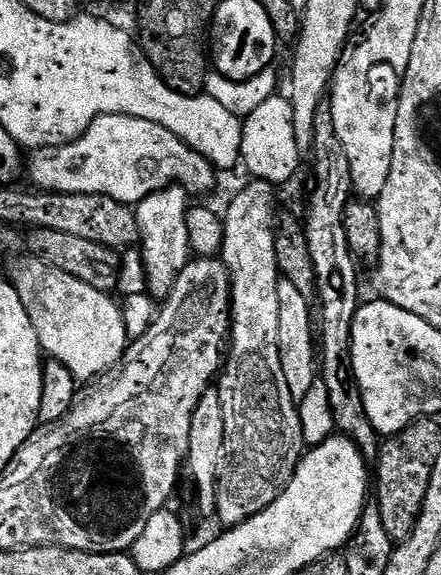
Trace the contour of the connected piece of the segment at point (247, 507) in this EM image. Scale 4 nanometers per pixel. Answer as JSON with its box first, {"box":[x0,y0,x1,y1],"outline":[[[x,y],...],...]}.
{"box":[216,179,305,527],"outline":[[[257,179],[249,180],[249,185],[233,199],[228,205],[228,214],[223,214],[224,222],[224,248],[222,250],[222,260],[224,266],[228,268],[228,274],[232,280],[232,332],[230,334],[230,344],[226,349],[226,360],[222,365],[222,372],[218,377],[218,388],[220,391],[220,402],[222,403],[222,427],[224,428],[224,452],[218,463],[218,475],[216,476],[216,517],[221,521],[221,526],[231,527],[238,525],[247,517],[252,517],[273,497],[281,488],[286,475],[291,474],[297,463],[300,462],[302,454],[305,452],[304,436],[302,435],[302,423],[300,422],[300,410],[298,401],[292,397],[290,387],[287,386],[286,378],[282,373],[282,364],[278,351],[278,283],[281,279],[280,268],[276,262],[276,252],[274,251],[274,239],[276,230],[274,228],[278,220],[278,208],[276,209],[276,197],[274,186],[268,181]]]}

